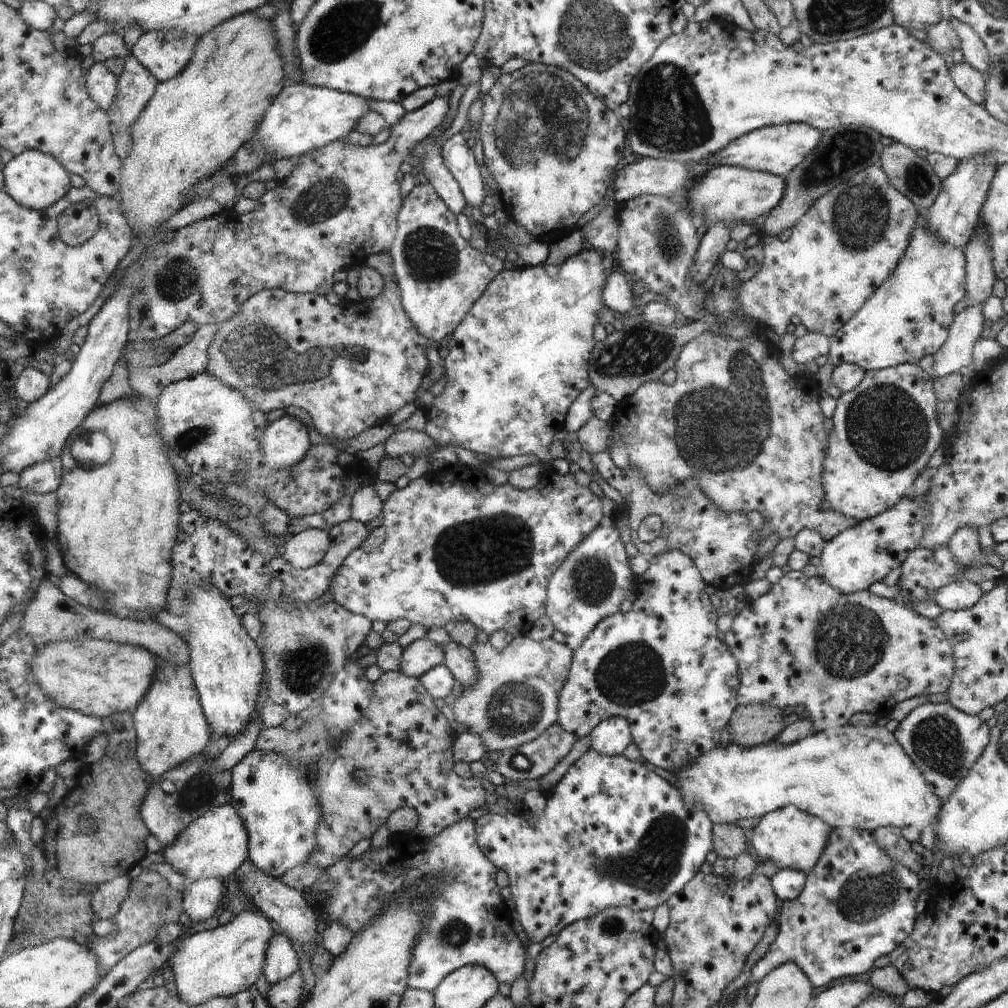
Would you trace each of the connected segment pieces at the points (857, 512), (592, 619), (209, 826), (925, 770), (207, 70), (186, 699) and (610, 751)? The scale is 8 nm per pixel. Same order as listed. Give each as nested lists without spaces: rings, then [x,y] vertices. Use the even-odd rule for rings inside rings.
[[[902,364],[898,367],[878,371],[866,371],[861,384],[852,391],[843,393],[836,402],[836,410],[832,416],[834,428],[830,432],[830,460],[826,462],[826,488],[830,488],[830,504],[834,504],[834,509],[845,516],[854,517],[859,522],[874,519],[876,516],[882,515],[890,508],[893,508],[900,500],[907,496],[907,491],[916,478],[927,468],[926,462],[930,460],[930,456],[934,454],[936,448],[940,448],[942,440],[944,440],[944,432],[936,422],[936,400],[932,392],[932,380],[928,378],[928,374],[920,370],[916,364]]]
[[[600,524],[566,556],[564,563],[549,580],[545,615],[552,621],[554,629],[564,635],[565,644],[573,651],[585,643],[585,640],[602,620],[616,615],[620,610],[622,600],[626,598],[628,586],[632,582],[632,570],[630,570],[628,556],[624,552],[624,544],[622,544],[623,541],[620,540],[621,536],[618,536],[618,532],[619,530],[616,530],[614,526],[601,526]]]
[[[230,804],[220,805],[198,818],[181,840],[168,849],[161,850],[166,862],[174,864],[189,880],[203,877],[230,877],[238,873],[249,859],[249,834],[238,810]]]
[[[931,704],[914,708],[894,732],[905,752],[917,764],[926,782],[944,803],[988,747],[988,726],[978,715],[961,712],[954,705]]]
[[[246,12],[242,15],[236,16],[233,20],[219,25],[215,30],[206,33],[197,49],[197,56],[193,59],[190,67],[177,78],[170,81],[165,81],[158,88],[157,95],[149,103],[149,107],[143,113],[140,121],[135,125],[132,136],[135,140],[135,146],[132,155],[128,159],[123,160],[123,170],[121,179],[121,188],[115,200],[118,200],[121,212],[124,213],[124,218],[128,220],[128,226],[132,230],[138,230],[140,234],[145,233],[154,226],[161,225],[165,227],[167,221],[172,218],[178,211],[182,210],[184,206],[192,202],[192,196],[197,192],[199,187],[202,187],[207,181],[213,180],[218,174],[230,163],[236,156],[238,156],[243,145],[250,143],[257,135],[257,128],[261,125],[261,121],[265,117],[265,113],[273,105],[273,101],[283,91],[282,78],[282,64],[285,64],[281,58],[281,54],[277,50],[277,38],[273,32],[273,26],[268,20],[260,20],[254,12]]]
[[[165,660],[151,692],[134,712],[137,728],[137,760],[155,780],[169,777],[167,773],[202,755],[214,740],[213,728],[206,717],[191,666],[172,667]]]
[[[621,717],[602,720],[589,735],[591,748],[602,755],[623,755],[623,751],[633,742],[632,726]]]

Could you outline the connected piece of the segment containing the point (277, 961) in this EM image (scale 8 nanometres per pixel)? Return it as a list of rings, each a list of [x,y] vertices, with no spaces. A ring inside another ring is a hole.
[[[282,933],[275,934],[266,952],[264,978],[276,985],[287,980],[299,970],[297,954],[292,949],[291,942]]]

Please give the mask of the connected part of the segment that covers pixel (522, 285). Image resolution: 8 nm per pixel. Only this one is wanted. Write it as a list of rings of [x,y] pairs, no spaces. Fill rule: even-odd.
[[[589,247],[584,248],[579,254],[568,258],[563,264],[550,266],[550,264],[541,263],[537,266],[526,265],[523,268],[513,268],[512,270],[503,270],[497,279],[489,284],[489,290],[474,304],[471,310],[457,331],[451,336],[451,340],[445,344],[448,346],[448,356],[446,356],[446,373],[444,380],[446,385],[444,390],[435,391],[434,402],[432,406],[426,409],[428,420],[426,420],[426,430],[424,433],[440,448],[451,445],[453,447],[463,447],[467,450],[479,454],[486,454],[494,459],[506,459],[520,455],[535,455],[539,460],[544,461],[553,468],[553,459],[549,455],[549,449],[552,443],[552,436],[564,426],[564,418],[568,413],[568,406],[576,399],[580,392],[590,384],[588,382],[588,362],[592,348],[594,348],[595,339],[593,338],[594,326],[598,324],[598,310],[605,306],[601,298],[602,286],[607,275],[602,266],[604,254],[594,251]]]

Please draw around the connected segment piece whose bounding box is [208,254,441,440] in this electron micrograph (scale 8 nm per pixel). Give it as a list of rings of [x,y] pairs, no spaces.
[[[370,256],[365,266],[373,267],[384,276],[386,289],[376,300],[368,300],[368,308],[377,310],[360,310],[354,303],[332,306],[324,295],[315,293],[266,289],[254,295],[240,313],[220,325],[209,351],[208,373],[242,392],[242,397],[259,412],[269,413],[289,406],[306,410],[320,434],[339,440],[354,439],[386,416],[395,414],[404,404],[414,402],[420,380],[428,368],[424,348],[428,344],[437,349],[441,346],[418,333],[402,309],[401,294],[393,276],[392,257]]]

